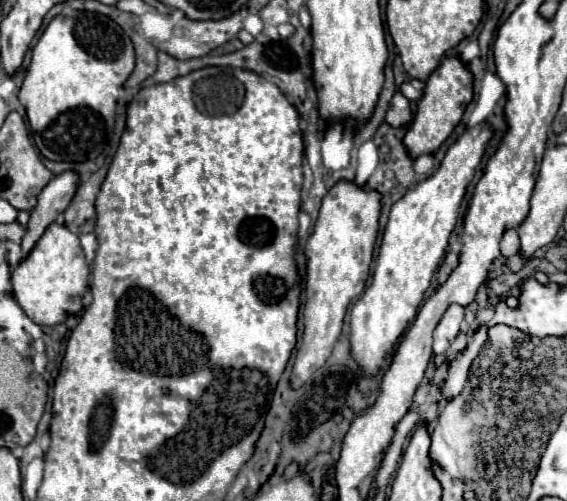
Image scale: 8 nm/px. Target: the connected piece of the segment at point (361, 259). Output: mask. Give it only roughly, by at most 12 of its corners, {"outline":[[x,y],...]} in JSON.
{"outline":[[339,180],[307,240],[291,386],[325,364],[365,290],[381,194]]}

